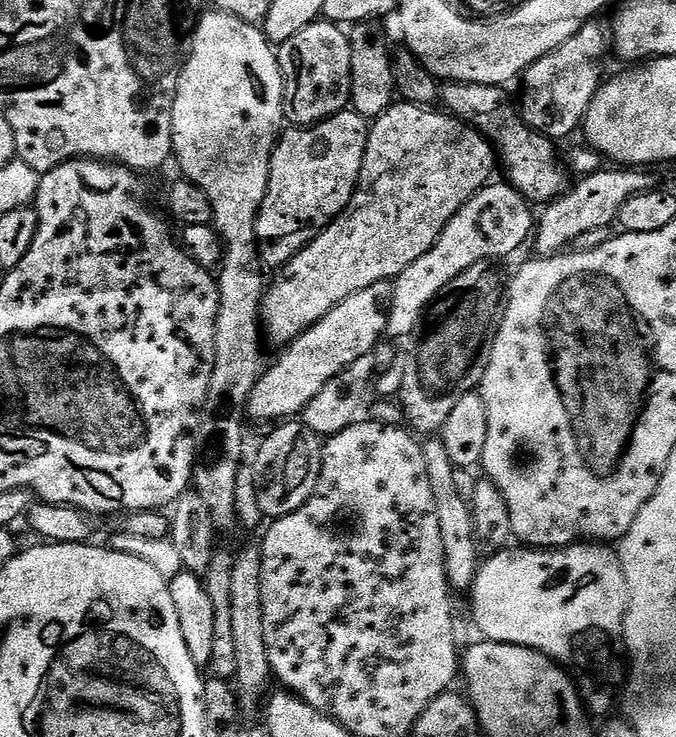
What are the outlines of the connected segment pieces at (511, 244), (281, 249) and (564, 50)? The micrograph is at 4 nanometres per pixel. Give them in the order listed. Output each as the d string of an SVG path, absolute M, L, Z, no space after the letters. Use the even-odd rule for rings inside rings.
M489 182L450 218L442 230L438 242L418 262L406 266L402 274L396 277L392 288L392 300L387 305L387 335L408 336L420 324L420 319L431 309L434 301L452 283L460 279L466 270L476 264L499 261L499 256L512 256L524 243L529 243L534 232L534 212L524 195L507 182Z
M345 110L339 112L336 116L331 116L329 120L324 120L321 124L293 127L291 129L293 132L285 131L283 135L279 137L276 147L272 150L272 169L268 175L268 193L262 202L259 214L256 215L256 244L260 248L261 261L263 261L269 269L283 269L284 265L289 264L289 262L291 262L291 260L294 259L296 255L298 255L299 252L301 252L301 250L303 250L316 235L318 235L319 232L324 231L324 229L327 228L336 217L344 213L344 207L351 202L352 196L356 192L356 186L360 183L362 158L364 157L364 151L366 150L369 127L369 121L365 119L365 117L359 116L359 114L354 110Z
M600 22L584 24L574 38L566 38L562 46L538 58L524 71L525 92L518 100L518 112L528 127L556 138L556 135L568 136L583 125L590 102L602 83L600 59L610 52L609 29L596 23Z

